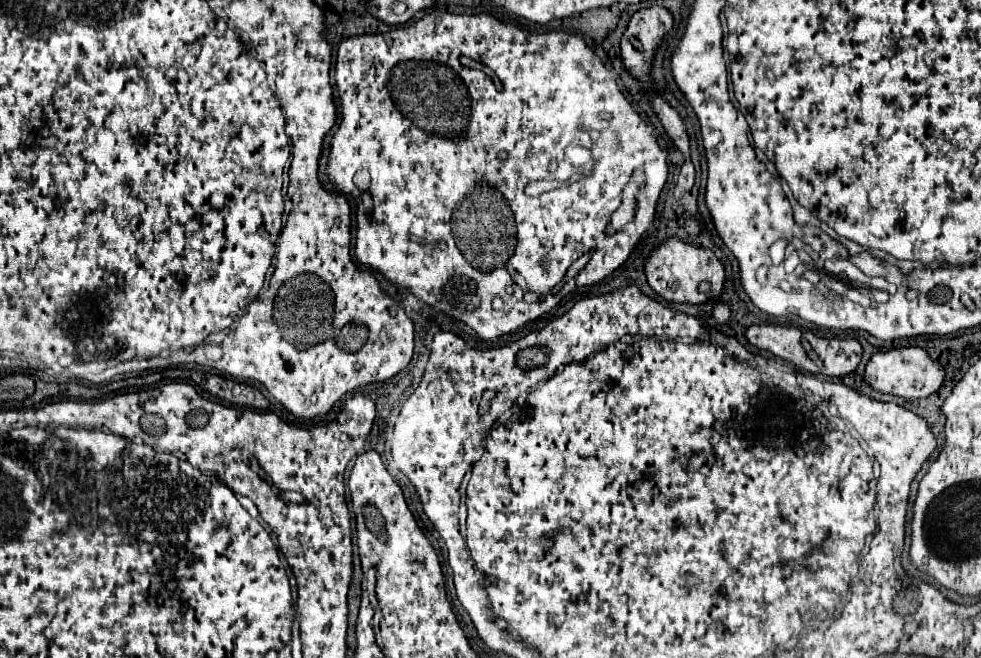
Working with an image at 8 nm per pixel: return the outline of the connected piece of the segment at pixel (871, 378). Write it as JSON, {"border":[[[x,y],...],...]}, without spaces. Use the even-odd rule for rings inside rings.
{"border":[[[895,348],[887,352],[877,352],[871,356],[865,368],[863,380],[879,392],[895,394],[901,398],[927,398],[937,392],[943,384],[943,368],[933,362],[923,348]]]}

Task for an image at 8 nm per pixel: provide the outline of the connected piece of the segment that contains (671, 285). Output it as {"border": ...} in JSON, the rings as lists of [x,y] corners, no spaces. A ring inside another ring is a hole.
{"border":[[[677,238],[667,240],[661,248],[657,248],[649,260],[645,262],[645,274],[649,286],[669,302],[687,302],[687,304],[705,304],[723,294],[725,284],[725,268],[721,260],[705,248],[695,248]]]}

